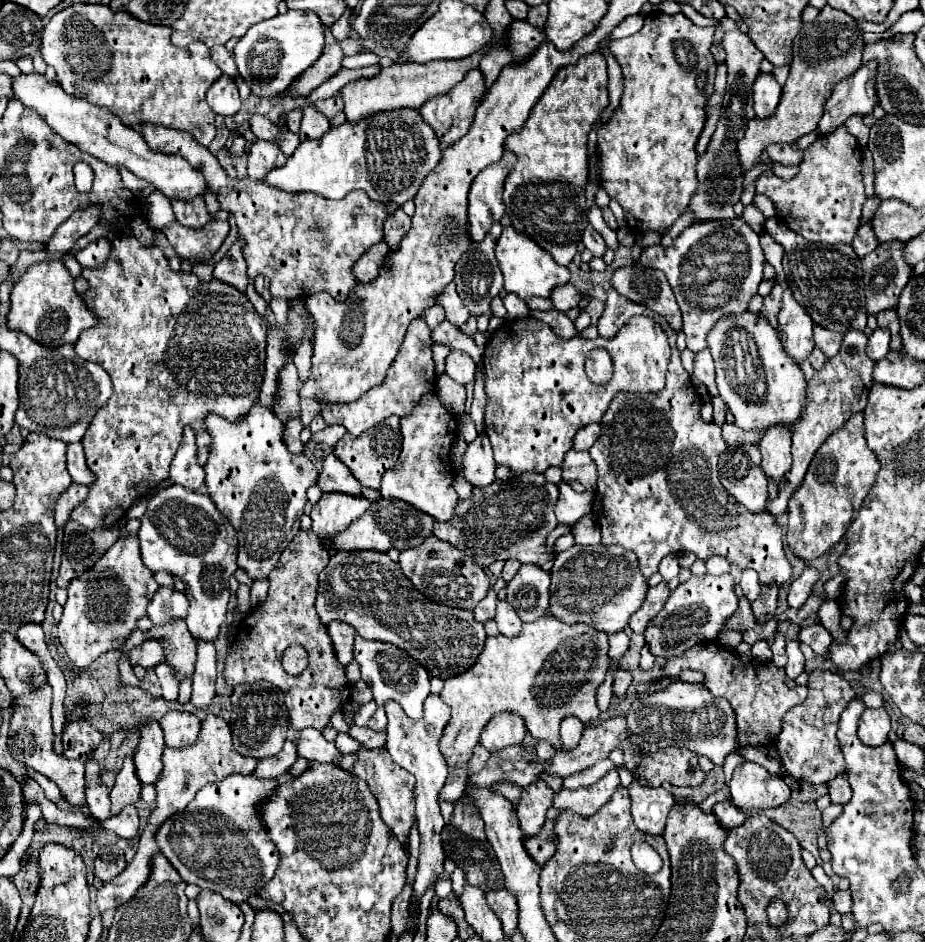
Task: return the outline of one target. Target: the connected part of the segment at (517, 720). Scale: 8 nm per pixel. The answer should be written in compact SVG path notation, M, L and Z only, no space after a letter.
M502 712L502 714L496 714L486 724L486 728L482 732L480 744L488 752L500 752L506 746L522 744L526 732L528 732L526 724L524 724L524 720L518 714L514 714L514 712Z

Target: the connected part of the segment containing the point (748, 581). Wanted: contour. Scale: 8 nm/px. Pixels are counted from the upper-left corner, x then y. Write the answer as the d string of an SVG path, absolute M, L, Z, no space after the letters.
M744 570L744 572L742 572L742 582L740 582L740 586L742 586L744 596L746 596L750 602L754 602L754 600L758 598L758 594L760 594L760 582L758 582L756 572Z

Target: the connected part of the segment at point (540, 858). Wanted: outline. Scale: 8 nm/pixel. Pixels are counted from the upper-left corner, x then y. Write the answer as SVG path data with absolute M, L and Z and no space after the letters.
M550 812L548 814L548 822L544 824L544 832L540 832L540 836L530 836L524 840L524 846L528 848L528 854L540 864L544 866L556 852L558 846L558 836L554 834L554 820L560 816L560 812Z

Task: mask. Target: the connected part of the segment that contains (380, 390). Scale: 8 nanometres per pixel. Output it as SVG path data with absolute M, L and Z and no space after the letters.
M422 318L412 320L408 334L402 342L402 348L398 352L398 358L394 360L392 368L388 370L388 376L384 378L384 382L372 390L368 390L362 398L343 404L332 406L322 406L322 418L326 420L326 424L340 424L344 426L352 436L360 436L362 432L370 430L372 426L376 426L378 422L386 420L388 416L396 414L396 416L406 416L408 412L412 412L412 408L418 404L416 396L420 400L422 394L434 390L436 384L436 376L434 376L434 360L432 360L432 336L430 336L430 328Z

